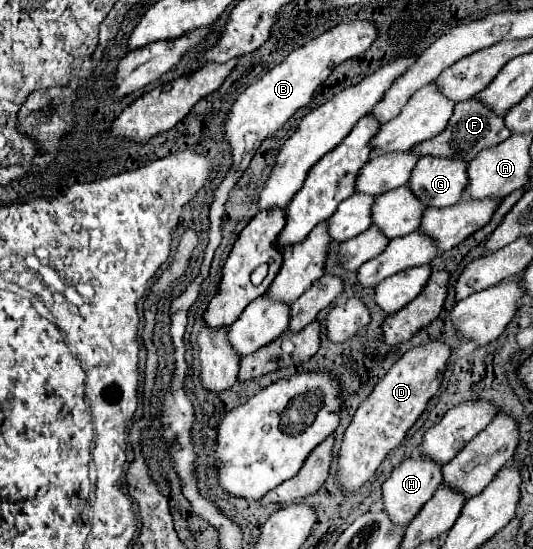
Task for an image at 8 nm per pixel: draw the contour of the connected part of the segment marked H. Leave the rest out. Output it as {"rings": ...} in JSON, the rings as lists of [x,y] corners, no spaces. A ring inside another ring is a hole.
{"rings":[[[413,453],[405,457],[389,475],[389,479],[383,483],[383,509],[389,513],[389,517],[395,523],[407,525],[411,519],[419,513],[419,509],[431,499],[433,491],[443,481],[443,465],[435,463],[433,459],[425,459],[421,453]]]}

